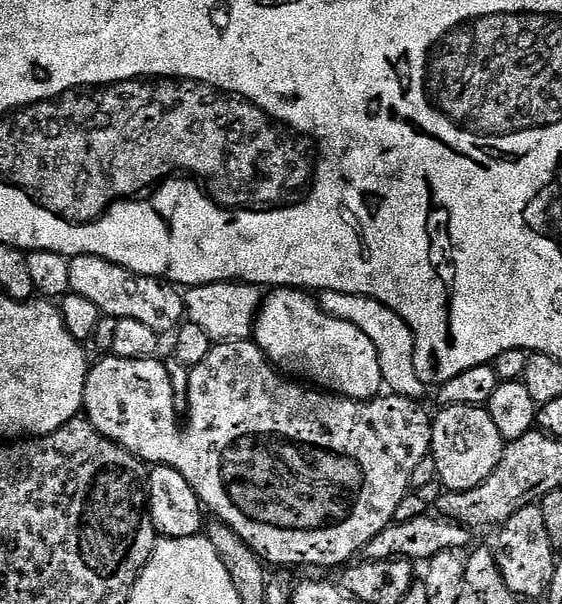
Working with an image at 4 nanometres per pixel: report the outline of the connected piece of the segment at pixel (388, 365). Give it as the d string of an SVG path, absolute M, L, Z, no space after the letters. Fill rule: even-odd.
M323 291L317 296L316 302L331 319L356 325L356 329L360 329L369 337L374 348L378 350L382 382L387 388L394 390L391 392L395 396L413 401L420 400L424 385L420 377L416 377L414 368L414 335L410 326L391 307L386 307L367 295L349 295L339 291Z

